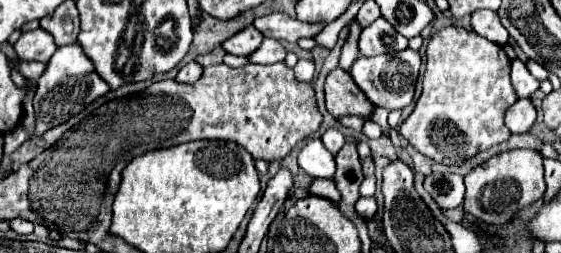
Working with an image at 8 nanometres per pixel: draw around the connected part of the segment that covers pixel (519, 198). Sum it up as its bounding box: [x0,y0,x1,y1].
[463,149,545,223]

